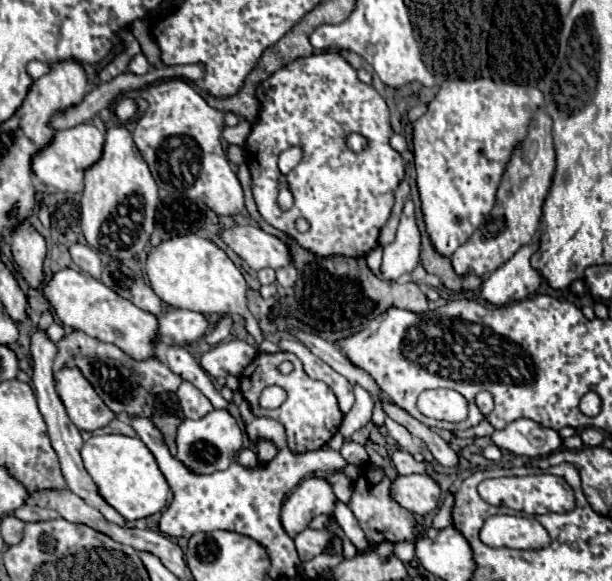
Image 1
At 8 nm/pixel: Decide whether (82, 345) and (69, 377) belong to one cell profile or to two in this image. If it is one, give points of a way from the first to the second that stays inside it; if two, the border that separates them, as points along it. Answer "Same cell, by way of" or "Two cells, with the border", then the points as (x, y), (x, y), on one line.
Two cells, with the border (54, 372), (65, 367), (77, 367), (77, 369), (80, 369), (81, 373), (90, 381), (98, 396), (102, 398), (104, 404), (115, 414), (115, 417)

